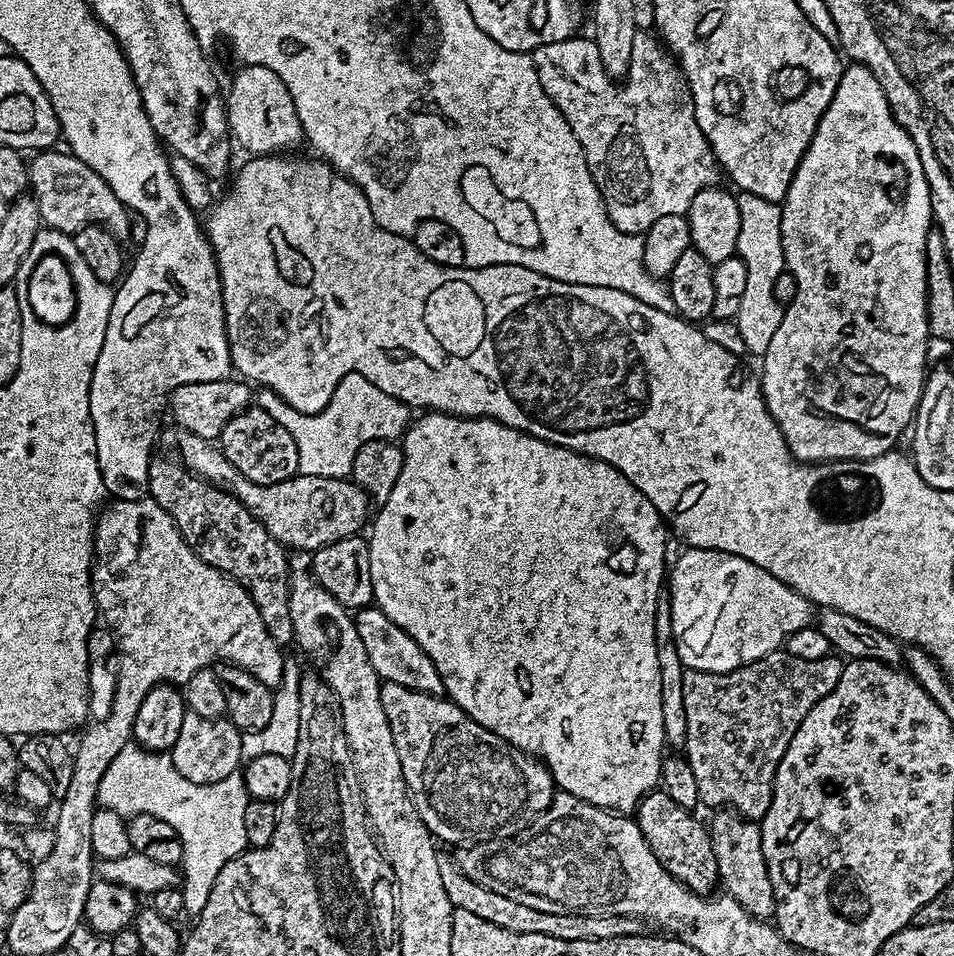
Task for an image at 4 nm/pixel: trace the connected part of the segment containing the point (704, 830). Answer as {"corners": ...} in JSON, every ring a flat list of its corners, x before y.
{"corners":[[663,790,649,792,634,809,636,825,642,830,650,850,654,850,654,858,658,858,666,871,691,892,706,896,715,893,720,884,718,858,714,858,712,834,705,821,703,824,692,815,689,809,678,806,678,802,674,802,674,798,670,798]]}

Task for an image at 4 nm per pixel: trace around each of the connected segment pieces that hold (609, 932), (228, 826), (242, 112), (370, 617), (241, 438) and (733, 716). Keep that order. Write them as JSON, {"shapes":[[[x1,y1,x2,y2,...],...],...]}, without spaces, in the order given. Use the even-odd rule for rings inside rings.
{"shapes":[[[441,855,438,870,442,870,442,886,446,889,446,898,450,898,453,909,470,910,470,914,478,914,478,918,486,918,486,922,494,922,494,926,502,926,502,930,514,930,518,934,546,934,563,940,605,940,619,936,639,936,642,932,641,921,635,916,583,916,582,914,546,914,533,910,522,902,514,902,514,898,505,898,502,894,494,894,486,886,476,884,460,869,451,855]],[[129,746,120,751,106,774,102,774,96,799,99,807,114,810,125,818,154,814,154,818,162,818,162,822,170,822,178,830,188,864,188,876,186,872,182,880,184,911,192,918,199,916,206,906,222,866,248,848,246,806,250,797,240,774,222,782,190,782,190,778,178,774,171,755]],[[245,64,237,69,226,95,231,139,239,147,241,144,252,156,288,154,296,150,292,148,298,147,300,143,303,145,306,140,304,127,298,118,294,98,290,98,290,90,286,90,286,82,282,82,274,70,266,70,266,66]],[[369,606,359,609,353,617,355,632,362,638,366,646,366,654,370,663,379,674,381,681,398,686,406,686,410,690,418,690,422,694,444,696,444,679,438,674,434,662,430,662,428,655,402,630,402,626,395,626,390,618,380,608]],[[249,406,234,418,230,418,230,422,226,422,218,441,218,447,224,457,255,484,286,482,300,471,298,446,294,438,290,438,290,430,274,422,274,418,270,418,270,414,266,414,266,410,258,406]],[[777,650,729,672,684,671,682,702,686,706,686,742,682,752,690,762,690,770,694,770,700,804,711,810,731,810,746,820,763,820,772,801,776,771,782,754,786,754,786,746,790,746,790,738,794,738,802,718,810,714,813,706,838,686,844,666,845,661,836,654,807,660]]]}

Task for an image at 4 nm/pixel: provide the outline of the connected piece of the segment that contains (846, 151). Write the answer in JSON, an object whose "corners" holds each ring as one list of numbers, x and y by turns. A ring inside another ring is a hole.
{"corners":[[852,62,845,67,844,73,841,74,840,81,838,82,838,90,834,90,834,98,830,98,830,106,826,106,826,114,822,114,822,118,818,122,818,130,814,130,814,138,810,142,810,146,806,150,806,154,802,158,802,162,790,182,788,192,782,201,780,213,782,214,782,234,780,237,782,238,784,267,794,278,796,289,794,290,794,298,780,313,778,331,770,338,770,342,766,346,762,357,764,373,759,373,758,379,760,389,764,392,764,401,768,407,768,413,772,415,774,422,778,426,778,430,784,435,786,446,791,450,793,456,805,464,823,464,829,460,869,460,870,458,878,458,882,454,893,451,893,449,897,447,896,439,898,439,903,432,905,435,906,429,911,425,916,415,916,407,920,401,920,395,924,389,924,377,926,375,924,363,928,360,928,340,930,341,930,333,928,331,928,246,930,237,928,237,928,231,933,231,934,221,932,218,932,195,930,194,930,186,926,182,926,174,922,170,922,162,918,158,918,150,914,146,914,142,910,136,906,134,904,127,894,118,894,114,890,110,890,104,886,102,886,94,878,82,878,78,874,78,874,74,866,65]]}

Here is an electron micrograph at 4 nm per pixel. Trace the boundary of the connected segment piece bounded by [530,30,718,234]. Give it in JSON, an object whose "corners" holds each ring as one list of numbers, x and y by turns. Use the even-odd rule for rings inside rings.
{"corners":[[637,31,634,38,634,50,630,53,630,70,627,76,623,77,621,84,624,85,621,88,616,85,619,83,609,76,604,68,602,57,598,54,598,46,595,39,587,38,588,40,583,40,582,36,577,34,570,40,550,42,546,46,538,46,531,52,532,61,538,70,538,82,542,82,542,90,552,99,554,106,564,115,570,130,578,138,578,142,586,154,586,162,590,166,590,174,602,194,602,202,606,206,606,214,610,218,610,222,614,222,614,226,618,226,618,230,622,230,626,234,643,234,647,232,650,226,654,226,654,222,658,222,658,218,666,218,666,214,685,215,690,202,694,202,696,195,702,189,713,187,717,183,716,172,718,173,718,165,716,163,716,155,712,152,710,142,702,134,702,126,698,126,698,118,694,114,694,98,684,72,679,64,669,56,669,53,662,47,661,41,651,31]]}

